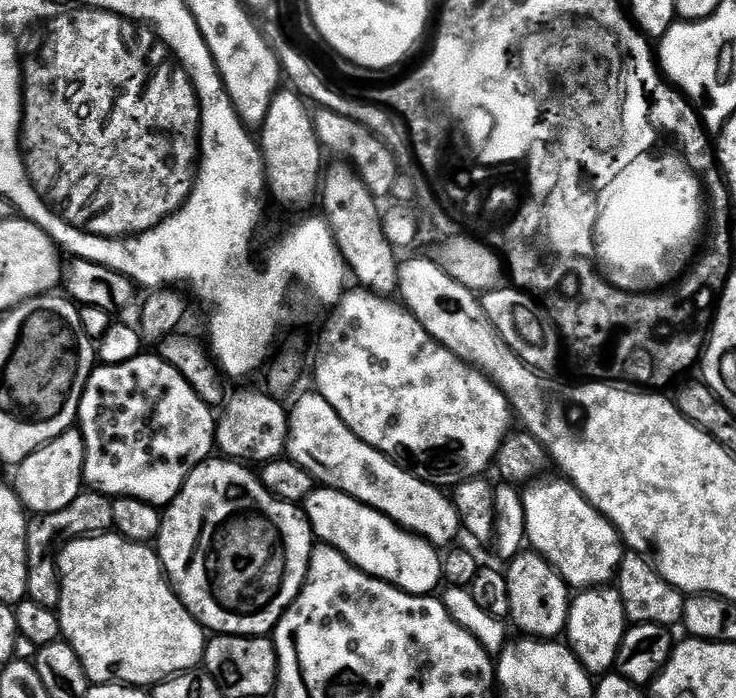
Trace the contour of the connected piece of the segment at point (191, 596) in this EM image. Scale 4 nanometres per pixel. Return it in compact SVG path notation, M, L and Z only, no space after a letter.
M209 458L204 461L204 463L200 464L195 468L195 470L190 473L190 475L186 478L186 482L182 486L182 490L175 498L172 499L172 503L167 505L163 509L162 515L160 517L160 535L158 539L155 541L154 547L157 552L160 554L160 565L164 568L164 575L168 578L168 583L172 585L172 588L175 590L177 596L179 596L180 601L183 602L184 605L190 610L190 614L192 617L197 620L207 630L212 634L223 634L225 636L268 636L269 634L275 633L276 623L282 618L282 614L288 607L292 605L294 602L294 598L297 594L302 590L302 586L304 585L304 579L306 578L306 574L308 573L308 567L310 566L310 558L312 557L312 549L314 547L314 533L312 530L312 523L308 520L307 516L304 514L303 507L297 506L295 504L289 504L286 500L280 500L274 494L270 494L266 490L266 486L260 480L259 475L255 471L251 472L251 467L245 466L243 463L237 462L231 458L219 458L220 460L216 460L217 458Z

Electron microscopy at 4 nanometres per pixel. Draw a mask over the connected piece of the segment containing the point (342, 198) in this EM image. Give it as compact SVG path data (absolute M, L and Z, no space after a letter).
M345 166L340 168L333 176L325 175L322 180L322 190L324 186L324 212L328 226L332 230L333 236L336 237L336 246L340 250L341 256L344 258L345 265L361 280L365 289L371 290L377 294L392 294L400 287L398 282L397 253L394 251L392 243L386 238L384 233L384 222L382 219L382 208L376 205L377 197L364 184L364 181L358 175L356 168Z

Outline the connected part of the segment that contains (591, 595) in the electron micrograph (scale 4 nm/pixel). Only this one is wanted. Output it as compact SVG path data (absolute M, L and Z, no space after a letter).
M612 586L585 588L571 597L568 605L566 643L580 659L580 665L590 674L608 674L616 668L616 659L625 633L620 628L622 613L624 613L622 598Z

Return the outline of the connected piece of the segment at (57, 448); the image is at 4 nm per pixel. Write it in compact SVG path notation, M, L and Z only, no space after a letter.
M79 427L67 428L58 438L46 442L34 454L30 454L15 469L14 487L19 503L29 513L47 514L66 510L74 498L78 498L84 482L84 435Z

